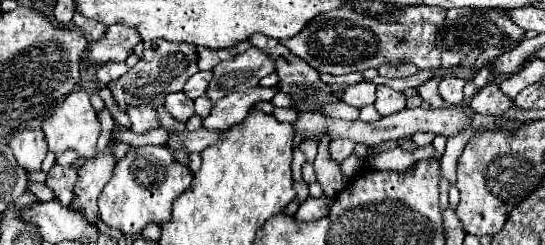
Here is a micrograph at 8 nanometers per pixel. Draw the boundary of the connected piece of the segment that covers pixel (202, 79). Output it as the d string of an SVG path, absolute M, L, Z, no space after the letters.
M198 71L196 75L192 75L192 77L186 81L184 89L182 89L184 95L190 97L190 99L196 99L196 97L204 95L210 77L212 77L212 71Z

